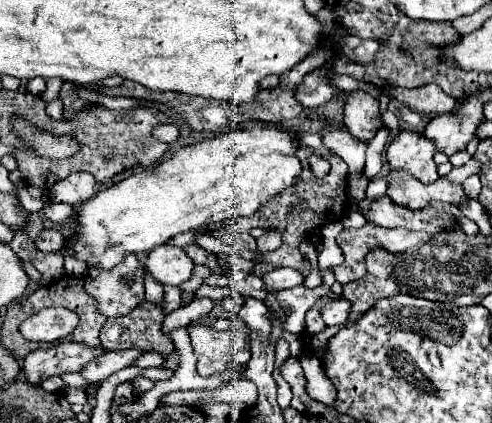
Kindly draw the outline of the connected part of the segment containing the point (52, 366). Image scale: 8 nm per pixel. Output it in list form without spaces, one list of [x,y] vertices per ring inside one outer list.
[[[59,342],[51,348],[37,348],[23,358],[23,370],[31,384],[39,384],[47,376],[63,376],[67,372],[81,372],[87,362],[99,358],[109,350],[91,348],[83,342]]]

